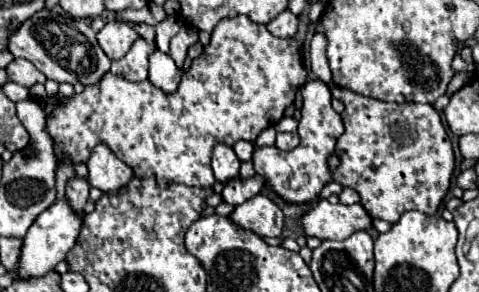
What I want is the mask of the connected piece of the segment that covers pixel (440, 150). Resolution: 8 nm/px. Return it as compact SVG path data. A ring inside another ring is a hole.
M316 33L310 45L310 69L328 85L332 97L344 103L342 121L346 127L336 143L340 165L332 173L332 179L342 187L358 191L360 203L372 219L396 223L410 209L434 215L454 173L454 151L440 113L432 105L386 103L338 87L326 61L324 45L324 37Z

